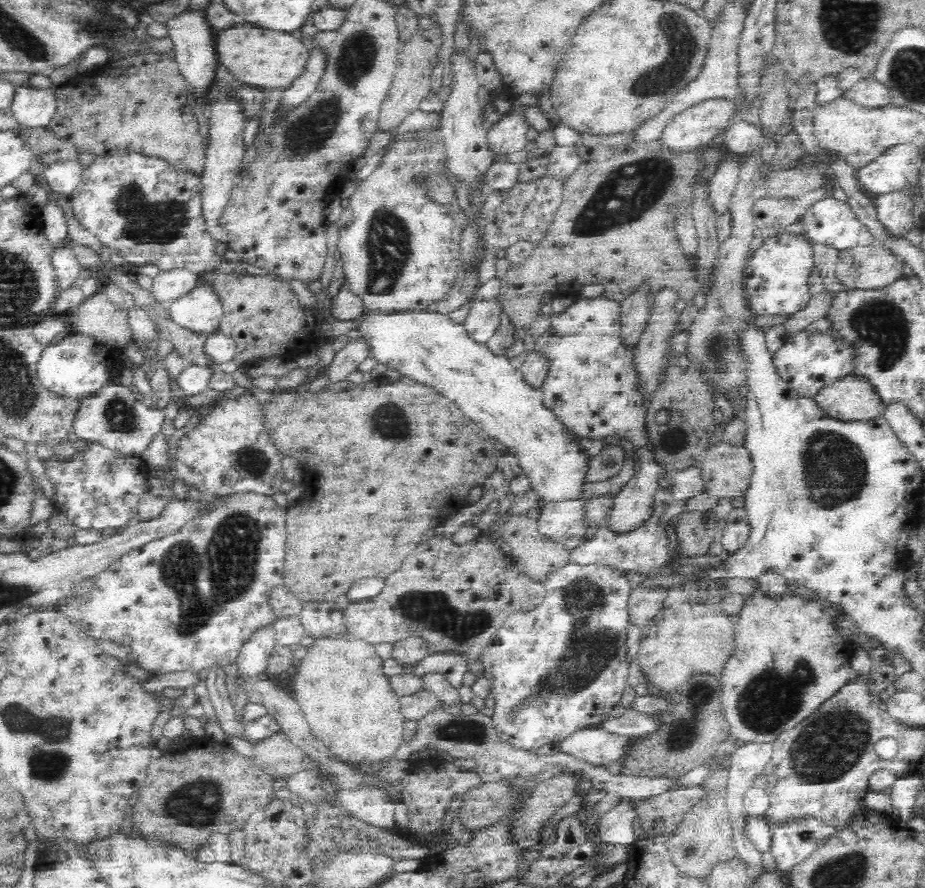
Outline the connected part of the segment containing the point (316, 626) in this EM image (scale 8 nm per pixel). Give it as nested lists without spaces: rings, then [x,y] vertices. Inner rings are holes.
[[[308,601],[301,604],[299,619],[306,635],[338,635],[344,630],[343,611],[336,610],[333,603]]]

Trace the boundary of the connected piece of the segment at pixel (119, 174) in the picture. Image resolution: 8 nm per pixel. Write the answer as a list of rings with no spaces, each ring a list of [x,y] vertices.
[[[137,152],[98,155],[83,169],[81,181],[69,196],[74,218],[106,247],[121,256],[125,264],[145,266],[152,264],[162,271],[186,268],[195,274],[214,271],[223,256],[223,250],[210,237],[202,215],[202,179],[188,170],[179,169],[163,158]]]

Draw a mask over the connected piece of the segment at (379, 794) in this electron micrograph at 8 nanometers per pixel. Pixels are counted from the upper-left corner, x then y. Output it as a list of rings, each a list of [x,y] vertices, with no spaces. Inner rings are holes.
[[[342,788],[336,795],[336,802],[356,818],[386,829],[396,828],[395,807],[385,788]]]

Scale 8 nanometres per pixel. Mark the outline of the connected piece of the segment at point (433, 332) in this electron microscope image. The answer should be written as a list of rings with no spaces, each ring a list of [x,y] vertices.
[[[407,311],[389,316],[365,312],[358,319],[360,336],[368,337],[372,345],[370,356],[419,384],[434,388],[440,395],[456,403],[464,415],[488,433],[493,441],[502,442],[506,446],[506,453],[519,460],[523,473],[530,479],[531,490],[539,501],[553,503],[584,498],[590,458],[582,449],[580,437],[545,405],[541,390],[533,388],[520,369],[512,367],[508,356],[495,355],[487,344],[477,343],[470,338],[463,325],[453,323],[438,312]]]

